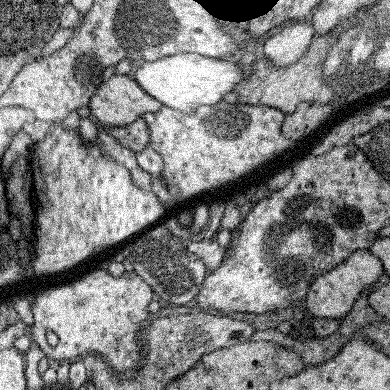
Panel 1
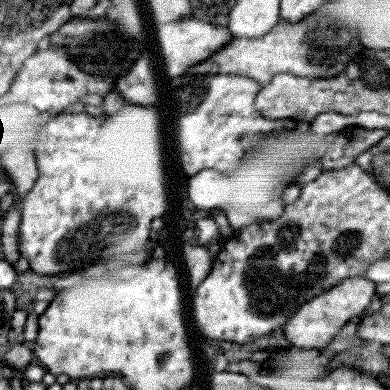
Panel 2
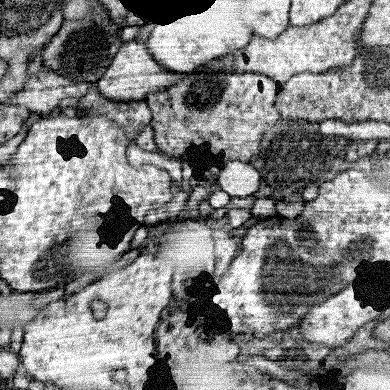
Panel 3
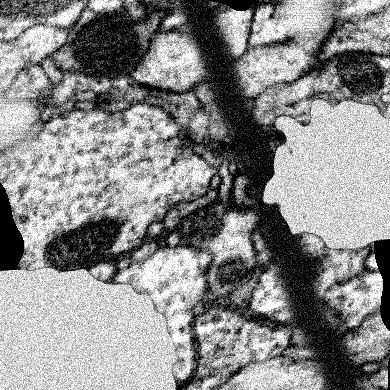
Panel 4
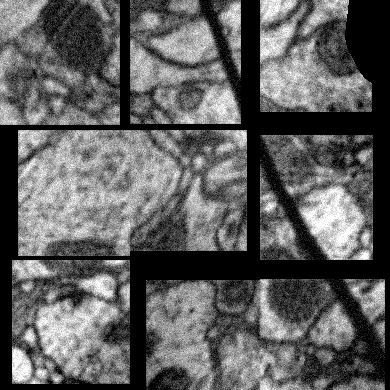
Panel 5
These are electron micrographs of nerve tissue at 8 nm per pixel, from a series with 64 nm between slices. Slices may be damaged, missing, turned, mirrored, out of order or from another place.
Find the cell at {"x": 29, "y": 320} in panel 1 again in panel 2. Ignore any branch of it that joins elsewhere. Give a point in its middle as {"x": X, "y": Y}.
{"x": 32, "y": 326}

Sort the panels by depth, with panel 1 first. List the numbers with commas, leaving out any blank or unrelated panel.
1, 2, 3, 4, 5

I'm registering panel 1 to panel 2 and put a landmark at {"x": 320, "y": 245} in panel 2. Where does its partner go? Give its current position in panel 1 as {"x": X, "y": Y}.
{"x": 322, "y": 224}

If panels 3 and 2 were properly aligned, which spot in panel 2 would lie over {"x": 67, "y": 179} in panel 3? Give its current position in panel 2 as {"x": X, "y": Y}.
{"x": 87, "y": 174}

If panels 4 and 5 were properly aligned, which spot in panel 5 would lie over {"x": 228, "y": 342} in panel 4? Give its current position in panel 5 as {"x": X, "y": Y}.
{"x": 248, "y": 359}

